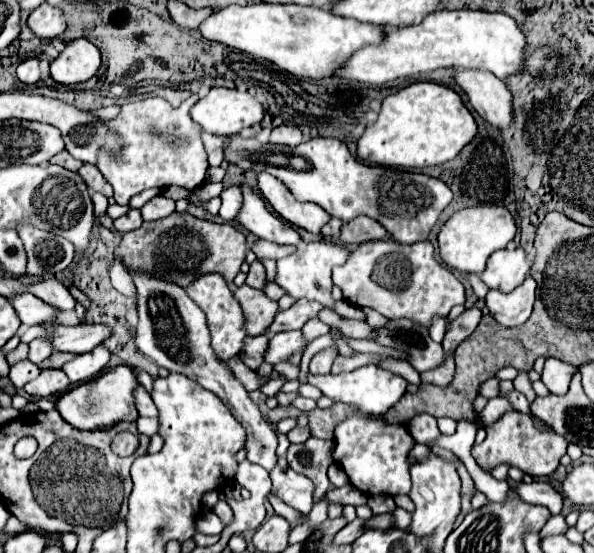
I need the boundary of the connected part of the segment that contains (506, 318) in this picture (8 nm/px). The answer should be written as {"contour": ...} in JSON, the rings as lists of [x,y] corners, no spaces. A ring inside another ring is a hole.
{"contour":[[[528,275],[524,283],[510,293],[490,289],[486,295],[486,307],[490,309],[490,315],[496,317],[496,321],[500,321],[500,325],[516,327],[530,317],[534,295],[536,295],[536,281]]]}

